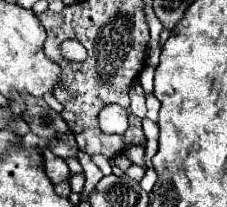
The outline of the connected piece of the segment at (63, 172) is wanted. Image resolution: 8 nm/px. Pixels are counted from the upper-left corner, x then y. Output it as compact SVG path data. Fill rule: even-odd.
M43 150L43 160L45 160L45 172L53 184L69 180L71 172L69 172L69 166L65 164L63 158L51 154L51 150Z

